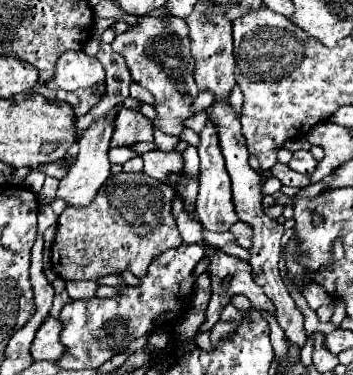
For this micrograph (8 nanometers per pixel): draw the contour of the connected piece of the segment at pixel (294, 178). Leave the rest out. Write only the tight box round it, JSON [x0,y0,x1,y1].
[271,163,311,187]

